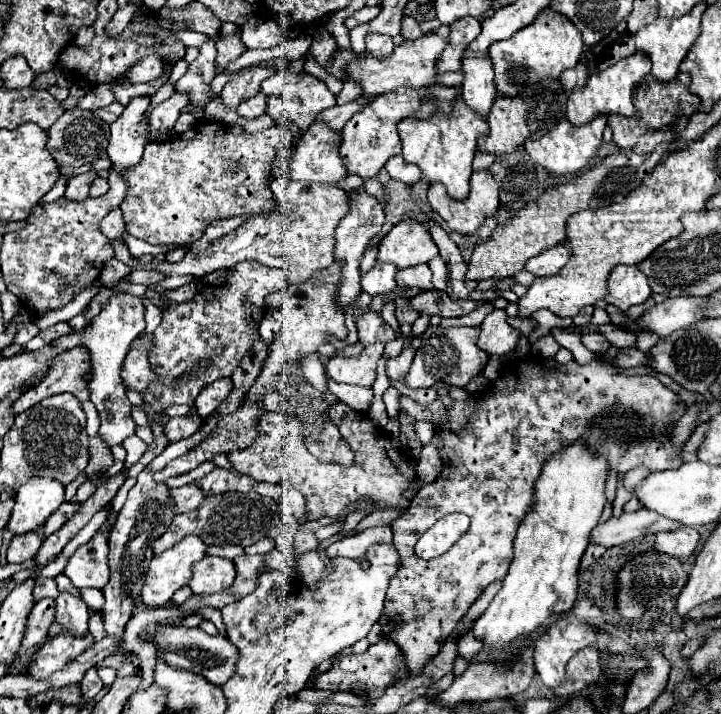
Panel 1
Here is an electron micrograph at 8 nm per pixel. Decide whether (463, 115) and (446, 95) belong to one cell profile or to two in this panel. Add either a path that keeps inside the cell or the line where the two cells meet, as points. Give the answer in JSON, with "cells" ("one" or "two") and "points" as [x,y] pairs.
{"cells":"two","points":[[402,155],[403,145],[398,135],[399,122],[405,118],[424,120],[440,111],[450,114],[453,111],[455,102],[460,97]]}

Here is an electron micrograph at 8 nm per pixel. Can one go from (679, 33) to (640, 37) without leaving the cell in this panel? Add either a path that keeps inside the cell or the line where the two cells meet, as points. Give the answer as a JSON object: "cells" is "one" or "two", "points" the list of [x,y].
{"cells":"one","points":[[662,37]]}

